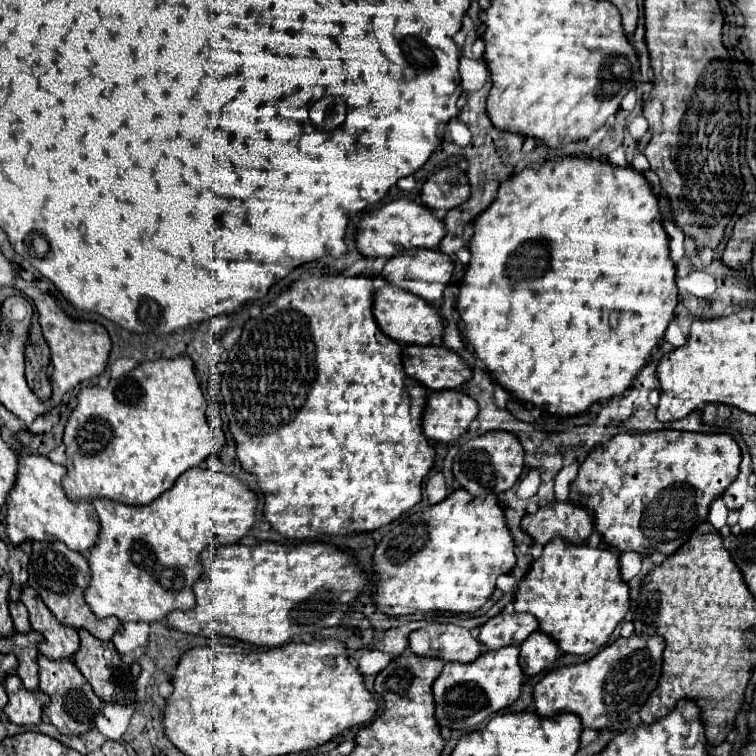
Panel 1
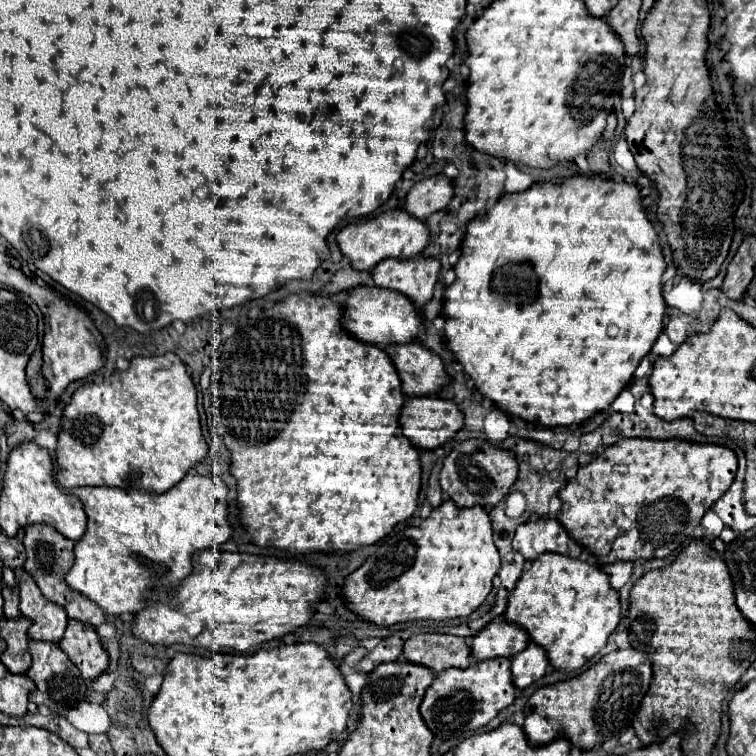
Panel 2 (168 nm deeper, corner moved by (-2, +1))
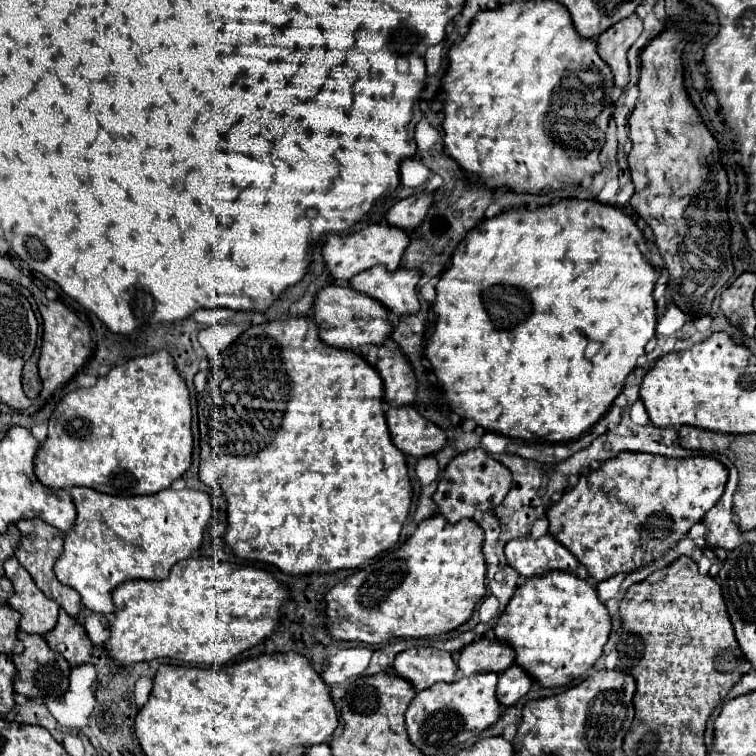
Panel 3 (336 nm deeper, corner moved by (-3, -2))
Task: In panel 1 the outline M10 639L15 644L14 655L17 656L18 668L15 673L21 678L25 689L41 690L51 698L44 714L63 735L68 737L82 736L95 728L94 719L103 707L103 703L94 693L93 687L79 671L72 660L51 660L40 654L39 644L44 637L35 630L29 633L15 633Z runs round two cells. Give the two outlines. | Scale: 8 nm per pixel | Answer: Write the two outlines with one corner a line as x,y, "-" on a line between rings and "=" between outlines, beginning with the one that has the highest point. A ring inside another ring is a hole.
31,630
25,634
16,632
10,639
15,644
14,655
18,660
18,668
15,673
21,678
25,689
31,692
39,690
39,644
44,641
44,637
37,631
=
39,654
39,690
47,693
51,698
49,706
44,709
44,714
49,721
63,735
68,737
82,736
95,728
94,719
103,707
103,703
94,693
93,687
85,676
79,671
72,660
51,660
43,654

